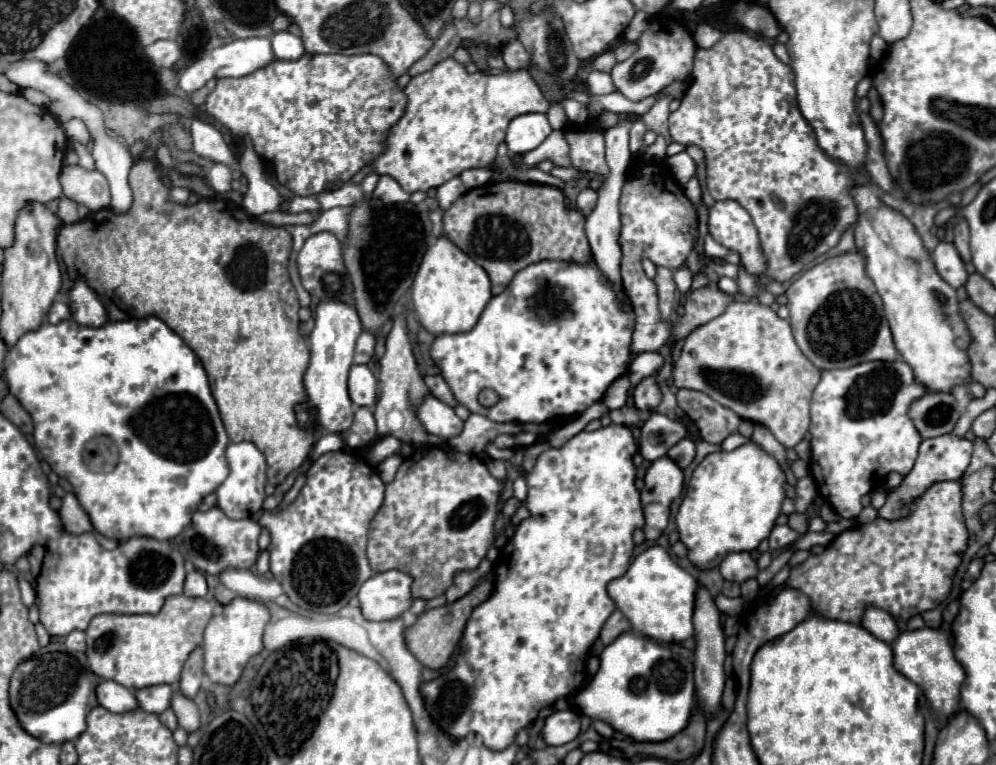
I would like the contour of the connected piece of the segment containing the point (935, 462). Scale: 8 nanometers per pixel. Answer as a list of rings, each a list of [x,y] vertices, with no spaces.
[[[952,433],[934,437],[934,439],[924,439],[920,445],[920,453],[918,453],[914,469],[904,477],[900,487],[896,487],[894,491],[888,493],[888,501],[878,511],[878,517],[882,517],[882,519],[906,517],[910,511],[912,499],[920,497],[924,493],[924,489],[928,489],[932,483],[936,483],[936,481],[958,481],[970,465],[970,455],[972,455],[972,441],[960,439]]]

